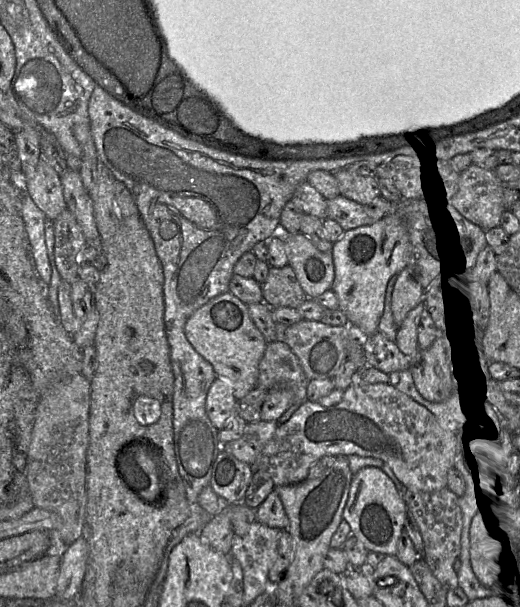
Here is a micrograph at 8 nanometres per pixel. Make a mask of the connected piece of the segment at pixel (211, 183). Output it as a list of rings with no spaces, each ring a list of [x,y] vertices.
[[[96,85],[93,89],[89,100],[89,118],[90,128],[94,140],[94,145],[97,151],[97,156],[111,172],[116,181],[122,182],[131,192],[135,204],[138,208],[139,215],[145,224],[152,240],[154,247],[161,263],[164,283],[164,325],[165,332],[170,348],[170,360],[174,375],[174,391],[173,391],[173,439],[174,450],[178,464],[179,473],[183,479],[186,497],[190,506],[198,504],[198,496],[203,488],[210,486],[211,475],[217,455],[219,454],[222,445],[218,439],[219,430],[211,423],[206,413],[206,397],[208,390],[214,380],[217,378],[212,365],[200,356],[191,344],[188,342],[184,328],[188,319],[200,307],[205,305],[211,299],[228,292],[229,283],[234,275],[233,270],[237,261],[246,252],[252,252],[253,247],[259,242],[267,242],[270,238],[280,232],[280,216],[285,205],[291,200],[296,188],[303,182],[306,182],[308,175],[317,170],[326,171],[328,173],[335,172],[345,168],[345,164],[355,161],[364,160],[366,157],[353,157],[343,160],[321,161],[321,162],[262,162],[253,159],[245,159],[242,157],[232,156],[213,149],[209,149],[193,141],[187,140],[178,134],[170,131],[155,121],[137,113],[130,107],[126,106],[103,88]]]

